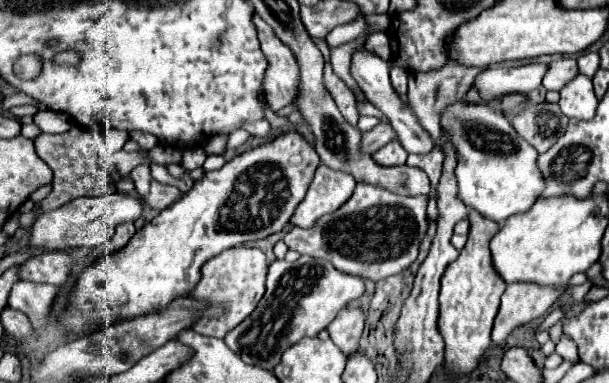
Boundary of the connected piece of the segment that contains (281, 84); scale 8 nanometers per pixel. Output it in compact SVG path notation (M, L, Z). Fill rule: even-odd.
M254 16L258 36L268 56L268 76L264 78L264 90L268 92L268 104L272 112L278 112L296 102L300 94L300 66L292 50L278 40L268 24L260 16Z

